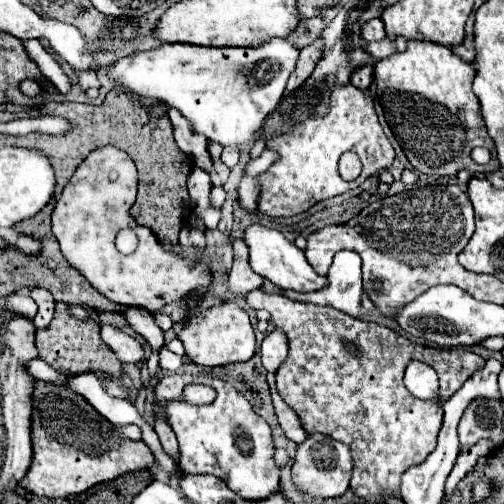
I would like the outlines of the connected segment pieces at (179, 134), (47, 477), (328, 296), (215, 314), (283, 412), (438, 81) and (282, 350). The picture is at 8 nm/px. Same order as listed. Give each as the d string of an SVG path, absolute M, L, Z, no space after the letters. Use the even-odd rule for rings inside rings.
M169 108L169 118L171 118L171 124L175 128L175 140L177 140L177 146L193 158L193 164L205 172L211 172L213 168L213 162L211 162L211 156L207 152L207 140L205 136L201 134L195 134L191 130L191 124L175 110L175 108Z
M49 382L33 384L33 460L29 472L21 480L21 488L47 498L67 498L87 488L109 482L125 472L145 470L153 462L153 454L145 442L117 440L111 422L103 418L81 394L67 386Z
M341 250L335 254L333 264L327 272L325 288L309 294L285 290L283 294L291 300L333 306L349 316L361 318L361 258L357 256L357 252Z
M219 304L199 312L191 324L175 324L177 338L185 346L185 354L191 362L201 366L225 366L233 362L247 362L255 354L255 332L251 328L249 316L237 304Z
M267 374L267 384L271 388L271 398L273 398L273 404L275 404L275 412L277 412L277 418L279 418L279 426L283 428L283 432L293 442L303 442L307 438L307 432L305 432L305 428L303 428L297 412L293 412L293 408L287 408L287 404L279 396L279 392L275 388L275 374Z
M407 42L405 52L395 52L375 64L373 78L387 124L417 172L457 176L463 168L479 174L501 168L495 144L487 136L481 118L479 100L471 90L475 68L455 56L451 48L433 42ZM475 146L485 146L491 152L487 166L479 166L471 160L471 148Z
M273 330L265 336L261 344L261 356L263 356L263 366L267 372L277 372L279 366L287 360L289 346L287 346L287 336L281 330Z

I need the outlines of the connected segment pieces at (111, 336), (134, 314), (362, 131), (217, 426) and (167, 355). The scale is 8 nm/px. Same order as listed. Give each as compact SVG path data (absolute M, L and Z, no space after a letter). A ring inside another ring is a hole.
M109 325L101 326L101 340L117 354L117 358L121 362L137 364L137 362L143 362L143 358L145 358L143 346L133 336L125 334L119 328L113 328Z
M127 308L123 314L125 314L129 326L131 326L137 334L141 334L141 336L151 344L153 350L157 350L157 346L163 344L163 330L157 328L157 324L155 324L151 312L147 312L147 310L143 310L143 308Z
M351 84L343 88L335 88L331 92L331 108L327 116L305 118L305 122L301 122L291 132L269 140L267 146L281 154L281 160L275 162L259 178L261 192L259 192L257 208L259 212L271 218L295 216L309 210L315 202L349 192L357 188L363 180L373 176L375 172L389 168L395 158L395 150L377 120L369 92L357 90ZM351 150L361 158L363 170L359 178L347 182L341 178L337 166L339 166L341 154Z
M173 374L173 376L165 376L157 386L155 386L155 398L163 400L167 404L165 408L165 416L179 440L179 470L185 474L213 474L219 476L235 494L239 494L243 500L261 500L261 498L269 498L273 494L279 492L279 468L273 462L273 440L271 440L271 428L269 424L257 416L249 404L249 400L245 400L245 396L241 396L241 392L237 392L237 388L233 388L231 384L227 384L225 380L219 380L211 374L197 374L197 376L189 376L189 374ZM187 384L205 384L217 390L217 398L213 404L209 406L193 406L187 404L183 400L183 388Z
M165 346L159 350L159 366L165 368L165 370L171 370L171 372L177 372L181 366L183 366L183 358L179 354L173 354L169 352Z

